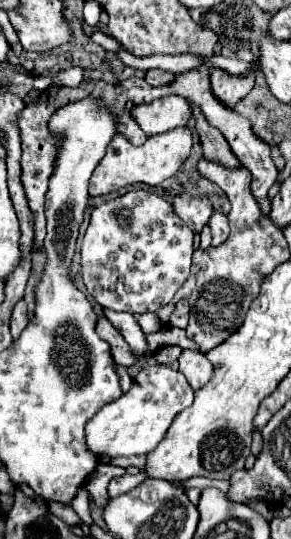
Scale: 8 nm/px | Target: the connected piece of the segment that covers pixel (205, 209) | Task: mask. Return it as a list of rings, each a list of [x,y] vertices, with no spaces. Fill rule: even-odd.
[[[176,196],[172,204],[176,216],[184,220],[192,232],[200,234],[202,228],[208,224],[208,218],[212,214],[212,204],[206,198],[192,198],[192,196]]]

